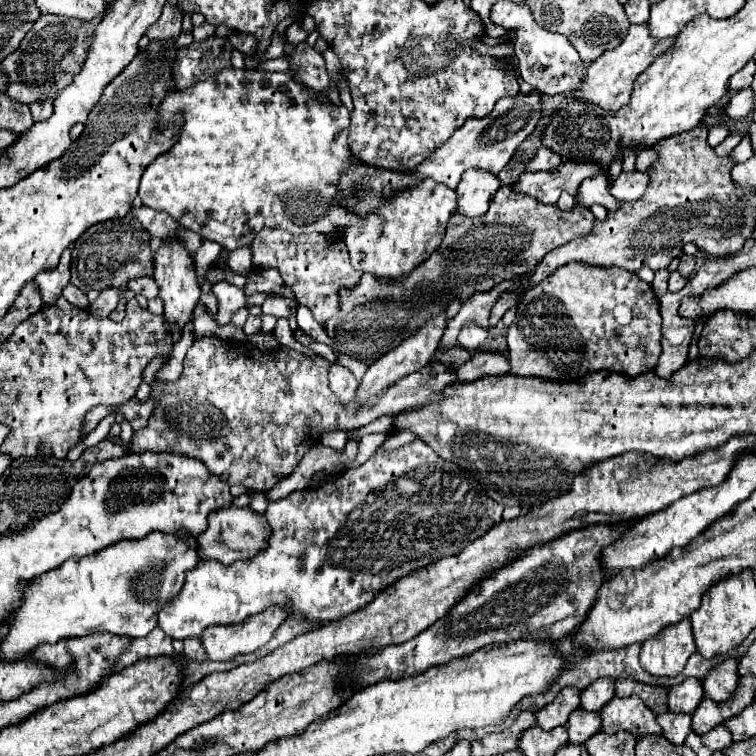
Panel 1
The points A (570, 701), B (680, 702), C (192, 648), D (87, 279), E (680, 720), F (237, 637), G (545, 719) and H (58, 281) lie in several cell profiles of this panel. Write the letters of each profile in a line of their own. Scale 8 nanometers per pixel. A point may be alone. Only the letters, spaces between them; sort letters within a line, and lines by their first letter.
A G
B
C
D
E
F
H

